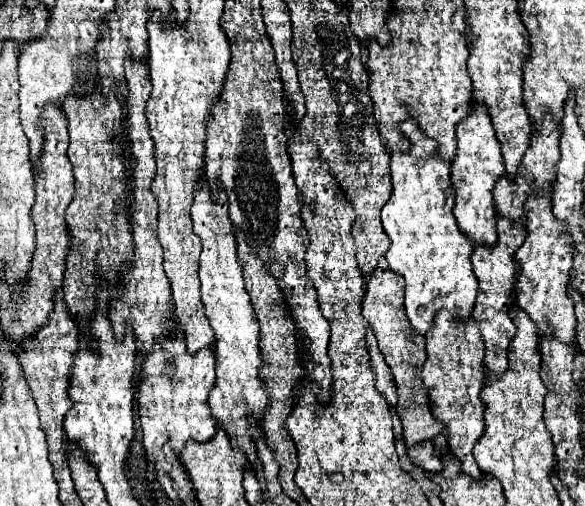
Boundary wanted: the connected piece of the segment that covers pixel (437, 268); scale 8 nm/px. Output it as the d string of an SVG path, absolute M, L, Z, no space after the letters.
M409 118L399 122L399 132L409 138L411 148L407 152L393 150L391 152L391 184L393 192L389 202L381 210L383 218L383 228L387 236L391 238L391 246L385 254L389 268L405 278L405 310L407 316L413 324L413 328L419 334L427 334L427 330L433 324L433 318L439 310L449 308L455 310L459 318L469 318L473 310L473 302L477 296L477 278L471 268L471 252L473 252L473 242L459 230L459 224L453 216L453 202L455 202L455 190L449 180L449 160L439 156L437 152L437 142L427 138L419 124Z

